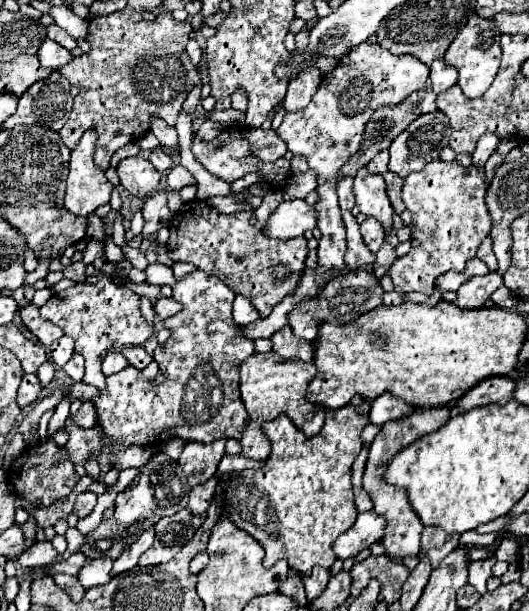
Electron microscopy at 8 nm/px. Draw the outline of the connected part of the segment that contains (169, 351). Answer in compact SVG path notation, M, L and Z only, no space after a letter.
M195 270L173 286L173 298L183 304L183 310L167 320L163 326L171 330L164 347L157 347L154 359L160 370L169 374L163 384L153 386L133 366L107 376L105 392L95 394L85 382L71 386L69 398L61 400L49 422L49 436L61 428L69 416L69 402L73 398L93 400L97 418L109 438L121 438L125 446L159 446L171 438L185 442L211 444L219 438L241 438L247 412L239 396L239 364L255 350L253 342L237 332L231 318L235 294L219 278Z

